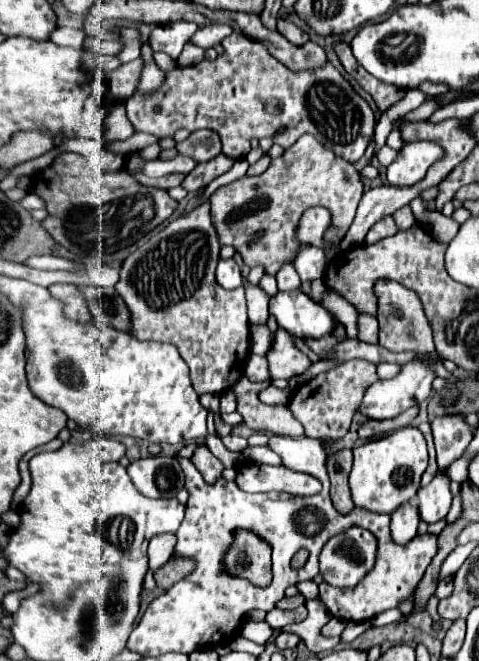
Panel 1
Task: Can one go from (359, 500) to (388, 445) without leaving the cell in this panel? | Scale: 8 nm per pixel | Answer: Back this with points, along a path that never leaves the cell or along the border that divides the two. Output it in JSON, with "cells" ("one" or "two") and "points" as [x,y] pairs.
{"cells":"one","points":[[381,449]]}

